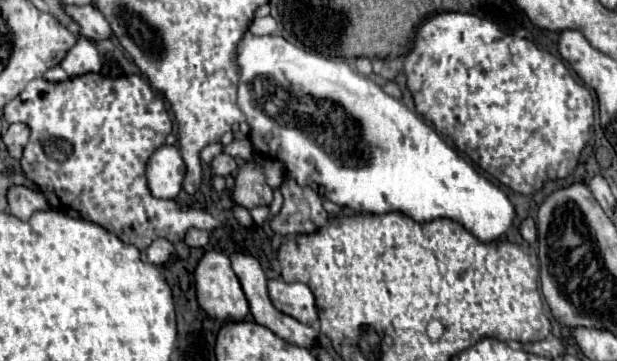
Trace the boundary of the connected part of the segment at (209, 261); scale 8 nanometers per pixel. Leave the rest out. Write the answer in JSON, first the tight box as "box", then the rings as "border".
{"box":[196,252,250,322],"border":[[[206,252],[202,256],[202,260],[198,262],[198,268],[196,268],[196,294],[198,294],[198,302],[200,306],[212,316],[212,318],[218,318],[218,320],[234,320],[234,322],[242,322],[248,312],[250,312],[250,306],[248,306],[248,300],[246,300],[246,294],[238,282],[238,276],[234,274],[232,270],[232,264],[230,264],[230,258],[222,252]]]}

